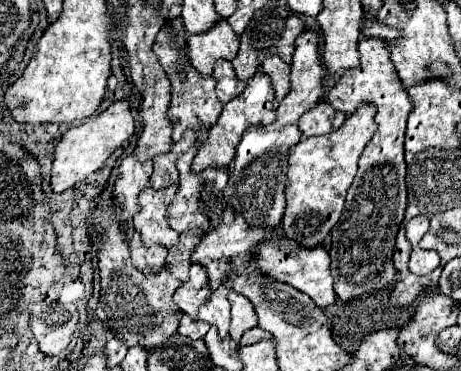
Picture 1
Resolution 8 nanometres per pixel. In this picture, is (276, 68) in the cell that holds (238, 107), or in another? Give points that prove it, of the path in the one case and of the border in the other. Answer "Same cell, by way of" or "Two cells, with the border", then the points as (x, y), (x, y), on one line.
Two cells, with the border (259, 70), (262, 70), (264, 73), (266, 73), (267, 76), (270, 76), (272, 87), (275, 93), (275, 100), (278, 103)

